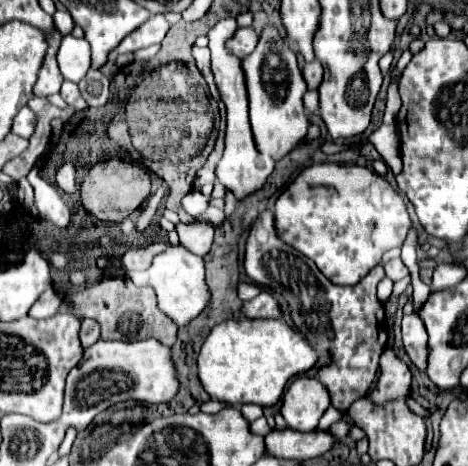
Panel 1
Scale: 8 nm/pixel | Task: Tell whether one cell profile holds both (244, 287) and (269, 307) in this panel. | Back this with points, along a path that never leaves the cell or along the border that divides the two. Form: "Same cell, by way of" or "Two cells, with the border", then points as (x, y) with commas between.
Two cells, with the border (244, 301), (249, 301), (253, 298), (256, 298), (261, 293), (262, 289)

